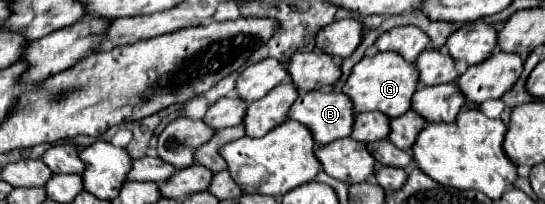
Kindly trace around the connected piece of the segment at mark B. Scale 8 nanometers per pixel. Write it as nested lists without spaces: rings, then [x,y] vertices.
[[[311,91],[299,95],[289,111],[289,119],[305,123],[313,131],[315,141],[327,145],[351,135],[355,109],[351,109],[351,101],[347,101],[345,93]]]

